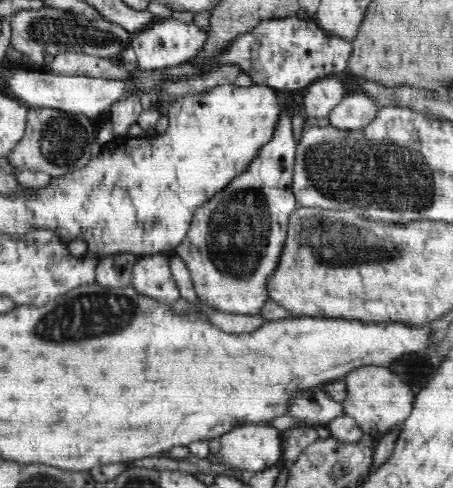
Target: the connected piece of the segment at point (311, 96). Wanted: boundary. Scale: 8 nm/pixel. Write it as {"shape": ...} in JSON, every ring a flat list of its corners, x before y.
{"shape":[[325,78,305,89,305,114,311,118,327,118,332,108,345,96,345,86,337,78]]}

